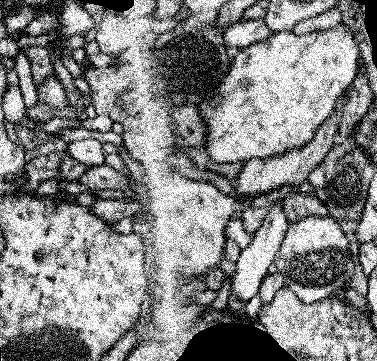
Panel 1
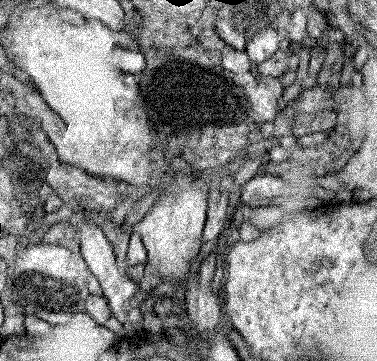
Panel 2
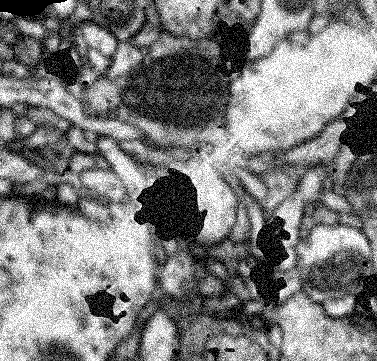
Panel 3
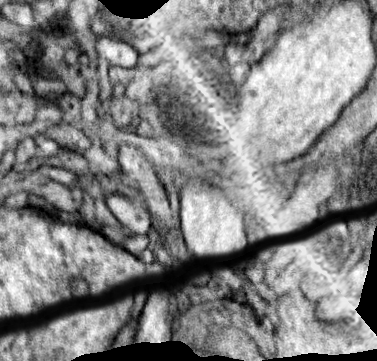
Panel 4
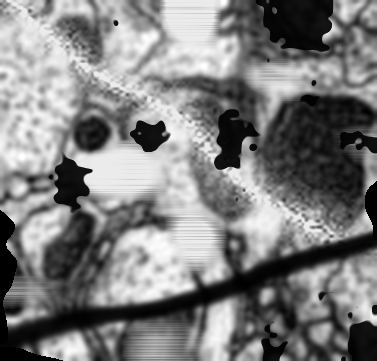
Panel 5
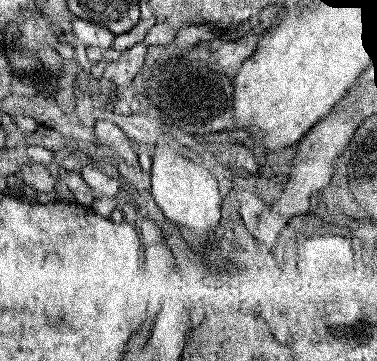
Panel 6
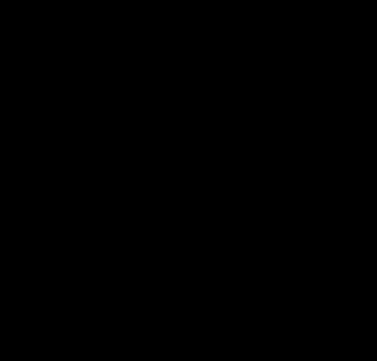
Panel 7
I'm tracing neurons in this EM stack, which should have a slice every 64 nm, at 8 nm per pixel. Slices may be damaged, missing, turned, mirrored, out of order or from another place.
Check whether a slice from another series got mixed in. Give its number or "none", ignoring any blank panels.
5

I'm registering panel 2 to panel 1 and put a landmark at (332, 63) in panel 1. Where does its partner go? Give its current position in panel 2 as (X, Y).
(50, 56)

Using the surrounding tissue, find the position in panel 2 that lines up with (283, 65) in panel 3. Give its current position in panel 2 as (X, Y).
(94, 41)

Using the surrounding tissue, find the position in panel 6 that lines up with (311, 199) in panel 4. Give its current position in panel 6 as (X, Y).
(302, 190)

